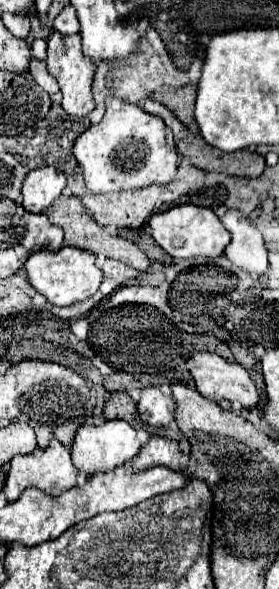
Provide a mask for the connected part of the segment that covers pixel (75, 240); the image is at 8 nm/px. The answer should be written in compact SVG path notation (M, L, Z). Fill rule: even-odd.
M59 196L59 198L49 206L47 216L49 216L51 224L57 224L57 226L63 228L63 232L65 232L65 244L69 244L69 246L83 248L83 250L89 250L89 252L93 252L93 254L103 254L103 256L107 256L107 258L121 260L121 262L125 262L127 266L137 268L137 270L147 270L149 264L151 264L149 258L141 252L139 246L133 246L133 242L129 242L129 240L125 240L125 238L111 236L105 226L97 224L93 218L87 218L81 200L75 198L75 196Z

